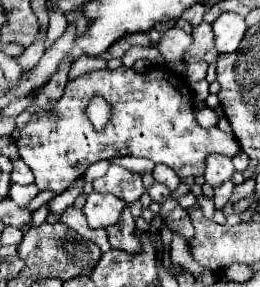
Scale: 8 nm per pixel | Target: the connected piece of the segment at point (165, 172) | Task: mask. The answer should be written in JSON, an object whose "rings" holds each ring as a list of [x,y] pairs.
{"rings":[[[156,165],[154,167],[154,179],[158,181],[158,183],[164,183],[168,189],[176,189],[178,185],[180,185],[180,177],[170,169],[170,167],[166,167],[166,165]]]}

